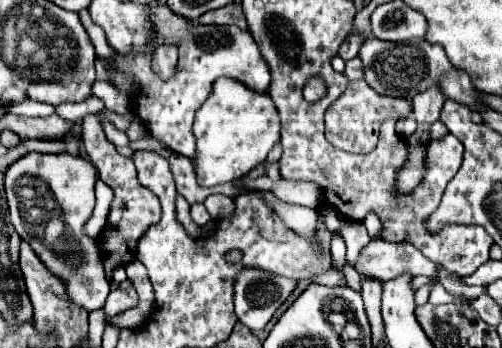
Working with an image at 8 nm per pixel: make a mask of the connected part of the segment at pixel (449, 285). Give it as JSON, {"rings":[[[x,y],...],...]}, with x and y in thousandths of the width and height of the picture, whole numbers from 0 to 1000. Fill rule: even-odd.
{"rings":[[[869,761],[869,790],[861,796],[865,813],[876,813],[892,842],[900,848],[920,848],[920,853],[932,853],[932,859],[944,859],[944,853],[956,853],[956,848],[968,848],[968,825],[936,825],[920,807],[916,790],[908,784],[896,784],[892,773],[884,773],[880,761]]]}

